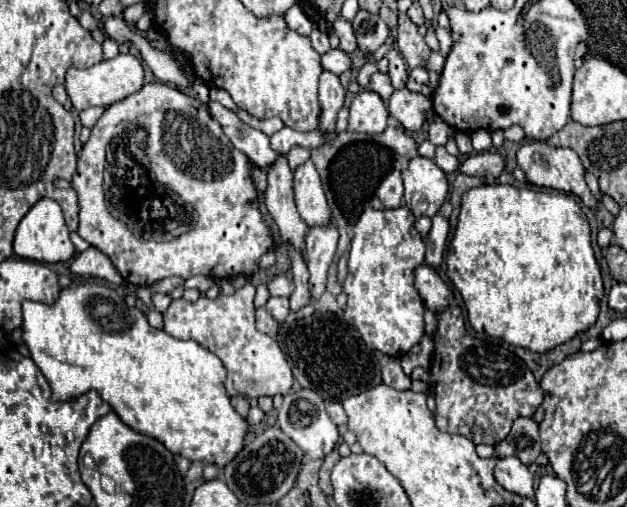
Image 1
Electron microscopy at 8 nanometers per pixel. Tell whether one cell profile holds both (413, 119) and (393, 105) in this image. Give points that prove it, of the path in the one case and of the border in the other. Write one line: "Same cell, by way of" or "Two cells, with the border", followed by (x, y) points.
Same cell, by way of (401, 115)

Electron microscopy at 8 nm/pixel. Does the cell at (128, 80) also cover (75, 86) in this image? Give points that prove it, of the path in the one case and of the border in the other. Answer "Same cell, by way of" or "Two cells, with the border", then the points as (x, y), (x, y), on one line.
Same cell, by way of (114, 81)

